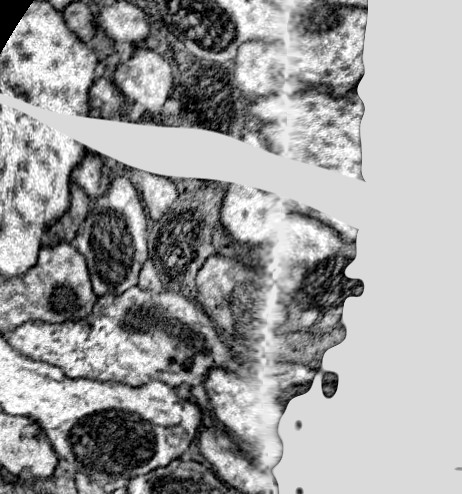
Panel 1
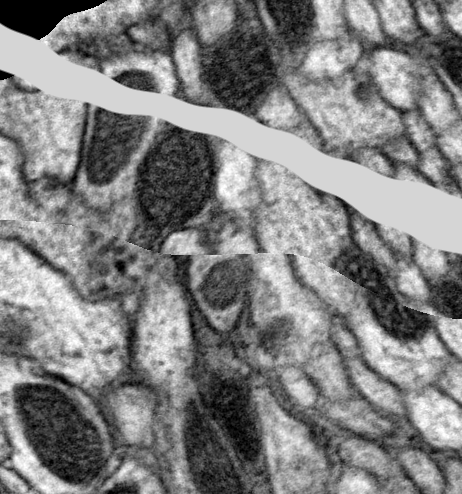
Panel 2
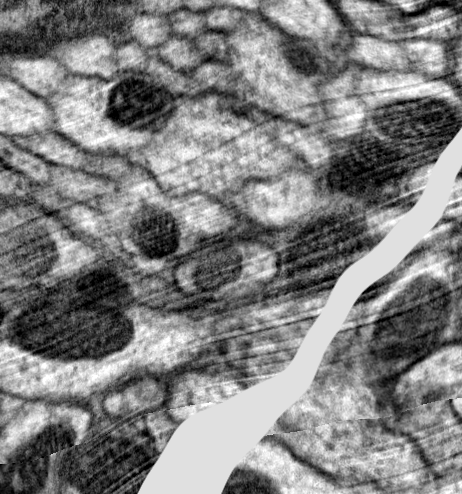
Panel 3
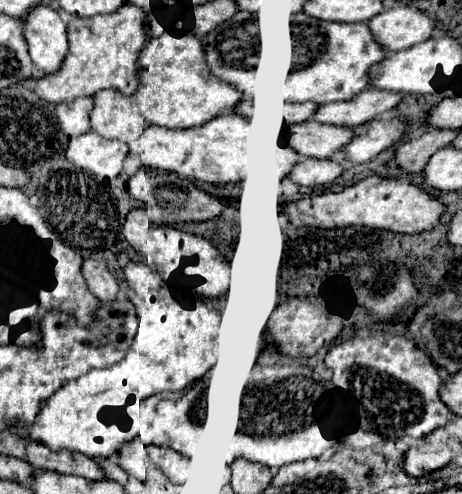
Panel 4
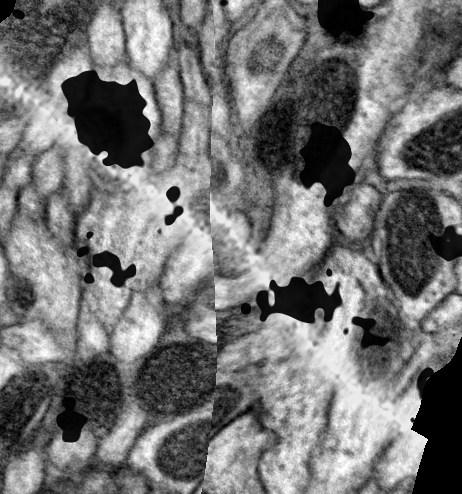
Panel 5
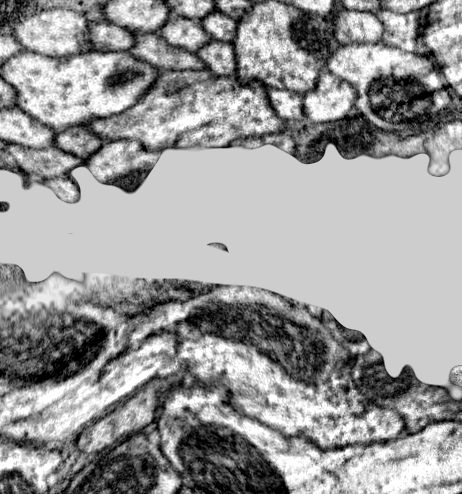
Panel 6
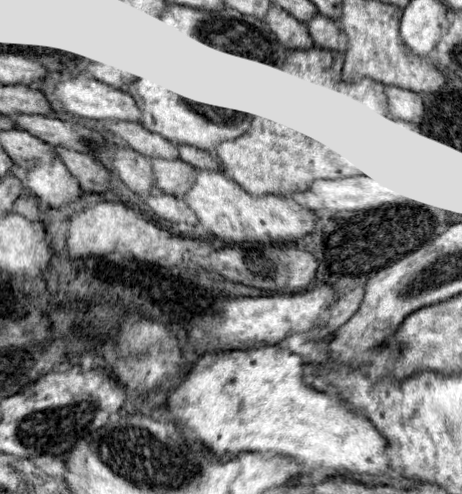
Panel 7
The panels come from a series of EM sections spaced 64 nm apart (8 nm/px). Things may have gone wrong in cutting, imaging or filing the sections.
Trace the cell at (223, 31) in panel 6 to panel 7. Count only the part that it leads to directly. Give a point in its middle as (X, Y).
(330, 4)

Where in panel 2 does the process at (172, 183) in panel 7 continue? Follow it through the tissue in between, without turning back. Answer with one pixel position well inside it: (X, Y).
(325, 365)

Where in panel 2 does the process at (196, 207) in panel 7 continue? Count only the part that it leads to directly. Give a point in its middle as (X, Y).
(291, 320)

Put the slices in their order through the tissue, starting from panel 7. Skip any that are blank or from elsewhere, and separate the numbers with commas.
7, 4, 2, 5, 3, 1, 6

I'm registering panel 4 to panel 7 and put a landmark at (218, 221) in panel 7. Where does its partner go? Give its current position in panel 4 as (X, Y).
(210, 167)

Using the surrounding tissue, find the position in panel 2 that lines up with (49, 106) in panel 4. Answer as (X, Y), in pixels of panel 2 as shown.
(272, 75)

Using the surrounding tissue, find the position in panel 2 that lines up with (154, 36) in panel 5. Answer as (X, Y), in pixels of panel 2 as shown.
(441, 430)

